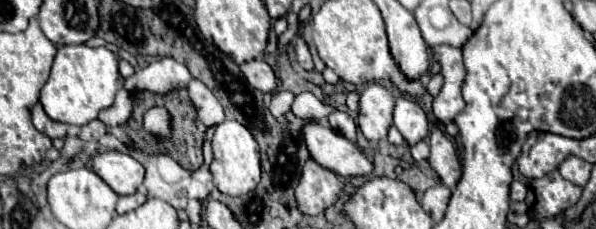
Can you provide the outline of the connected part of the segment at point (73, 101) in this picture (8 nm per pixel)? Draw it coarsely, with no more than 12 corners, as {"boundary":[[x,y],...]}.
{"boundary":[[59,46],[41,90],[49,118],[83,126],[123,76],[101,48]]}

